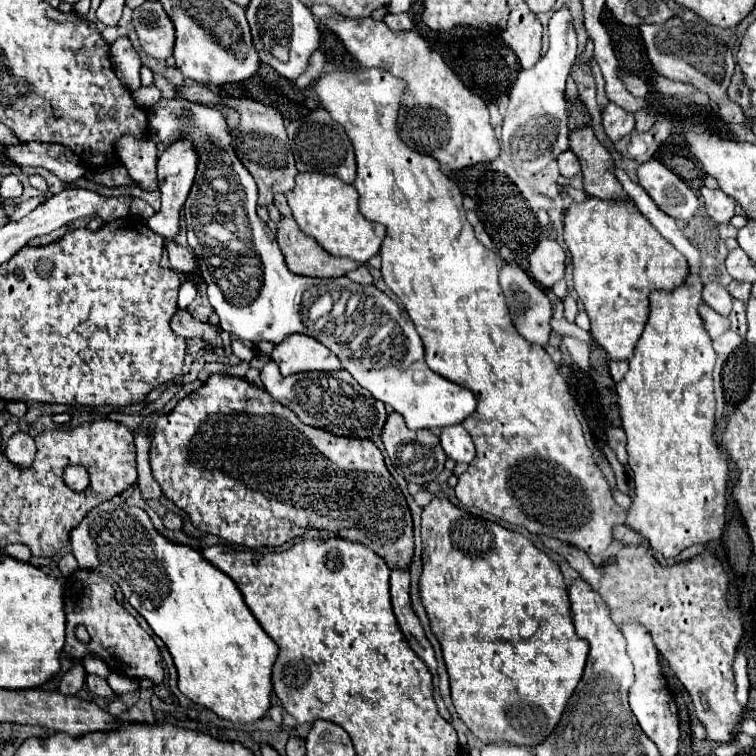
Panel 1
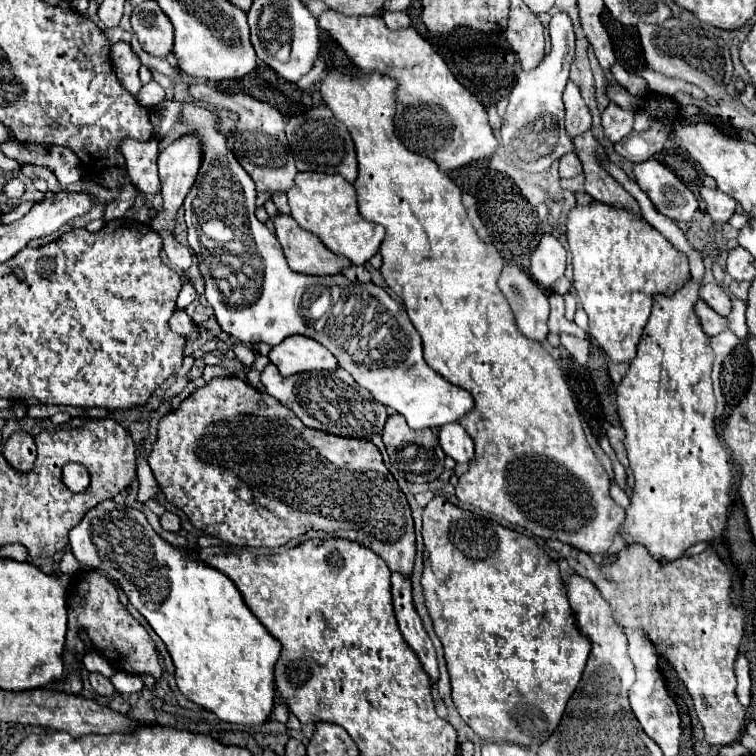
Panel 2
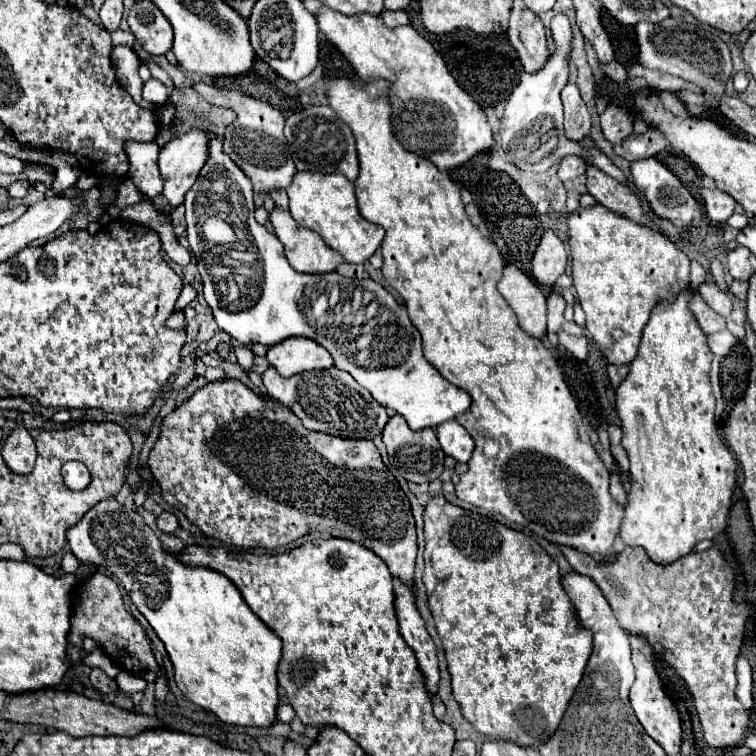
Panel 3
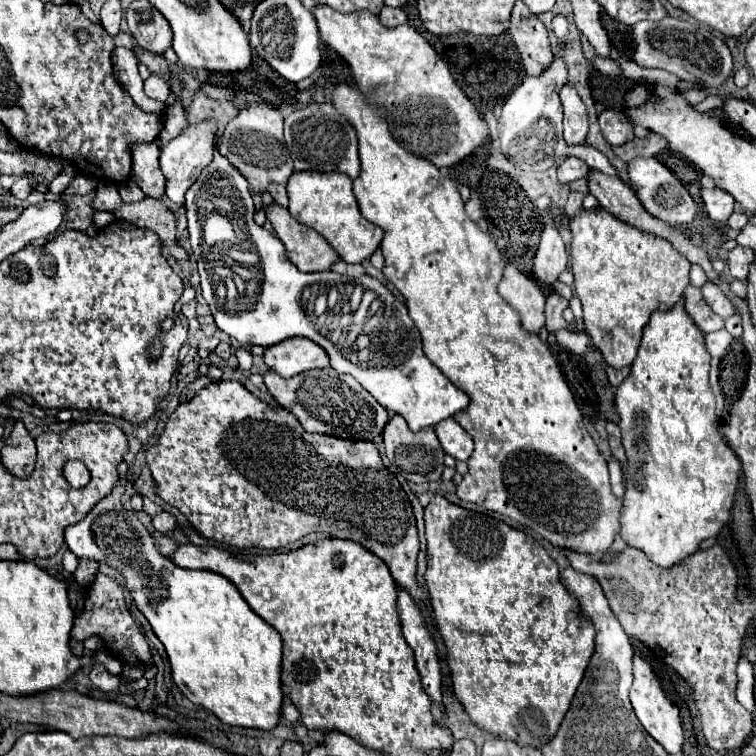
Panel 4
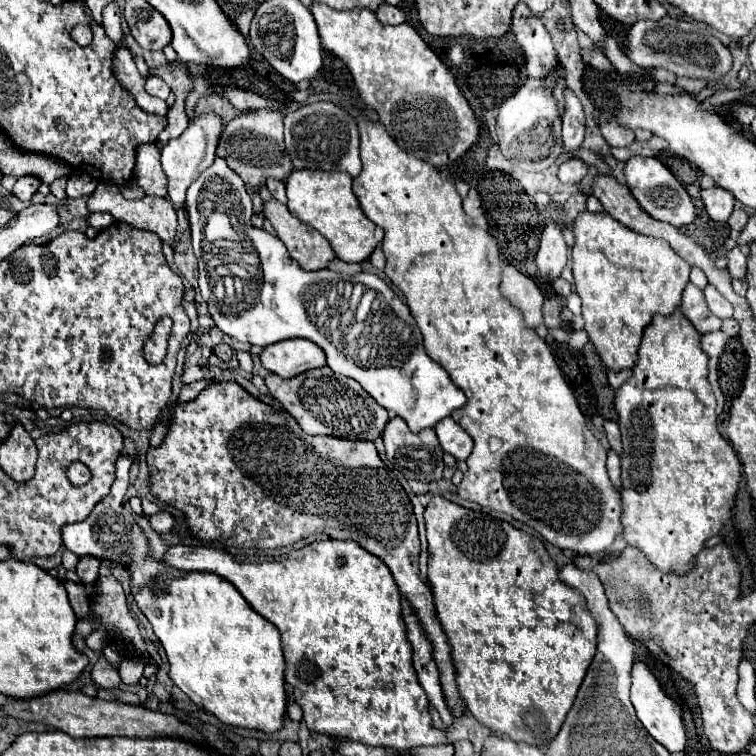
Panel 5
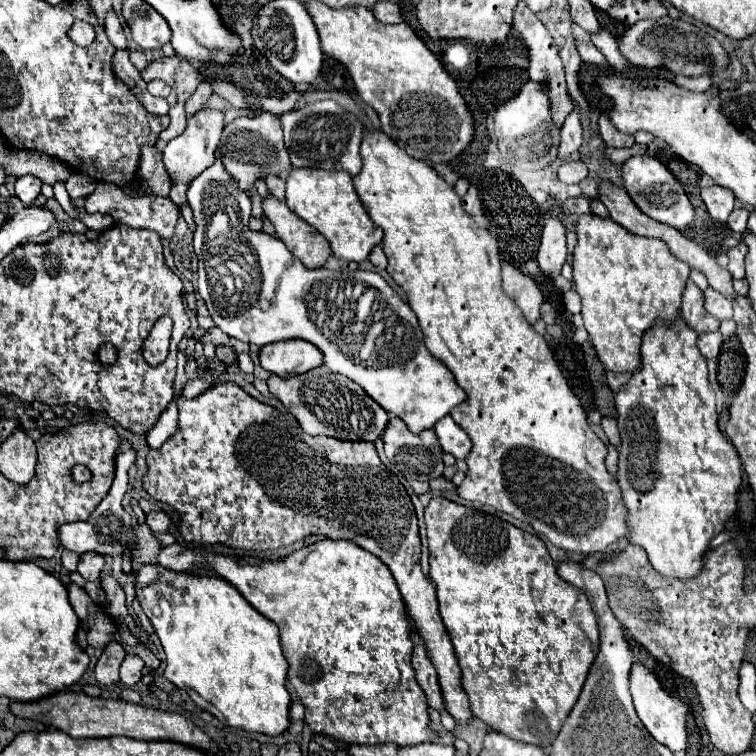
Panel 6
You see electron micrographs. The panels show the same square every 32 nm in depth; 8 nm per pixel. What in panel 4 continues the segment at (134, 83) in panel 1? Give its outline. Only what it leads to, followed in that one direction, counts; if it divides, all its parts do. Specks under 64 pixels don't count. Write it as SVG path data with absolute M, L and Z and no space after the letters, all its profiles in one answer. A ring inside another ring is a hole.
M116 48L112 52L112 64L114 64L114 74L116 74L118 82L124 86L124 90L134 98L134 102L142 110L156 112L156 114L164 112L164 108L166 108L164 102L150 100L144 94L144 90L142 90L144 80L138 74L138 56L130 48Z

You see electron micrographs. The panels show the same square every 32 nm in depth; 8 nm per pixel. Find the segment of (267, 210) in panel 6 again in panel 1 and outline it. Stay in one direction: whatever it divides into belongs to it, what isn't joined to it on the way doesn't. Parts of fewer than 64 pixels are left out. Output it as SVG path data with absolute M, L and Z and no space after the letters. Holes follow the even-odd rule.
M282 218L276 238L288 270L298 276L338 278L346 276L346 272L354 268L360 268L360 264L354 264L354 260L332 258L316 244L316 240L310 240L310 236L306 236L292 218Z

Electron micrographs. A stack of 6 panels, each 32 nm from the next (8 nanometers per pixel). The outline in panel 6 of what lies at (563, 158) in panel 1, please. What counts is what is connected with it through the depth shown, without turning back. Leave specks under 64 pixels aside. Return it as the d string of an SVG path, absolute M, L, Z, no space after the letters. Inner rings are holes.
M576 160L576 162L564 162L560 168L558 168L558 178L566 184L578 184L582 178L586 178L588 174L588 168L582 160Z

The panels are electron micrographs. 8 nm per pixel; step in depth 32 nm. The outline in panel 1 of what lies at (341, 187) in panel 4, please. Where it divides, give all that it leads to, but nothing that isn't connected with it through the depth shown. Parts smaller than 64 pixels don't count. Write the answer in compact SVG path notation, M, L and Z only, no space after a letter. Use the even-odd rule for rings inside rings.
M304 172L296 176L296 186L286 194L286 198L300 230L312 236L326 252L330 252L330 256L346 256L350 260L366 264L372 256L380 252L380 244L386 236L386 230L382 224L370 222L360 214L358 192L352 184L344 184L336 176Z

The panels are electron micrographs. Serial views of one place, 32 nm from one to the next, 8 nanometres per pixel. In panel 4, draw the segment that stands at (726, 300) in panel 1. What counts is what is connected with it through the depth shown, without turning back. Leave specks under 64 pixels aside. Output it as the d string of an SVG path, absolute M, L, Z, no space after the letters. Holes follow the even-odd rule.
M706 282L700 290L702 290L702 296L704 296L704 300L708 302L708 306L710 306L718 316L728 318L728 316L734 314L734 306L732 306L730 298L728 298L716 284Z

